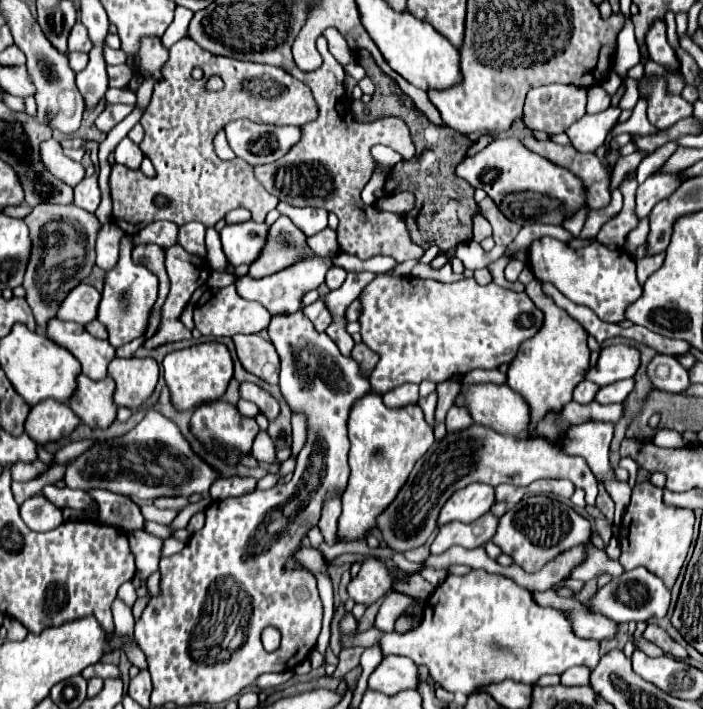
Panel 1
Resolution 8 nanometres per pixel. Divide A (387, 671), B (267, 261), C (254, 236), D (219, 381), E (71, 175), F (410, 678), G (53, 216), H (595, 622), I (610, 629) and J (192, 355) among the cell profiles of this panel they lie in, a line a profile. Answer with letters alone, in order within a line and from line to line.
A F
B
C
D J
E
G
H I

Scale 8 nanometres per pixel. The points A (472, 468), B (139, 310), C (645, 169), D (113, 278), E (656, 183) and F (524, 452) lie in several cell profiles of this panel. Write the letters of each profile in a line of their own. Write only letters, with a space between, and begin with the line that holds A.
A F
B D
C
E

